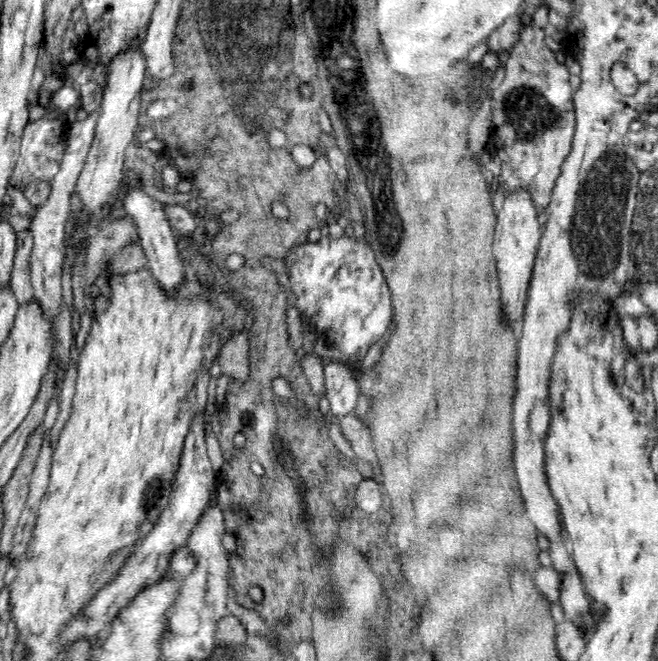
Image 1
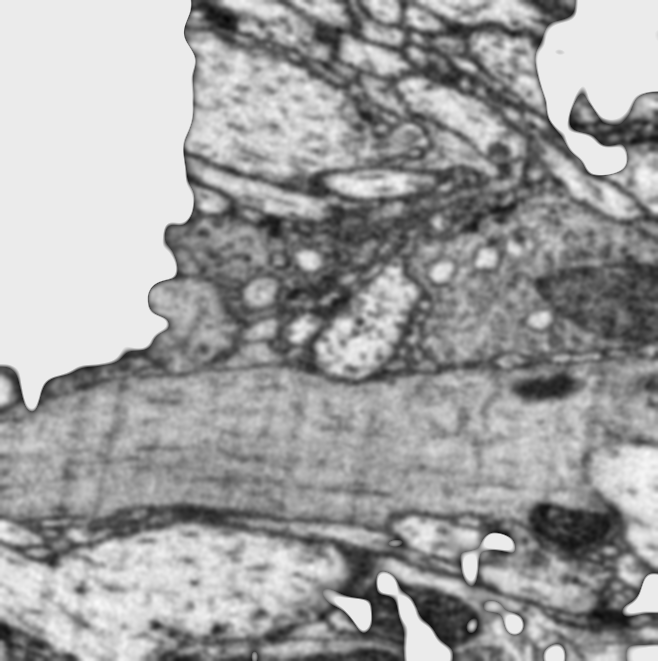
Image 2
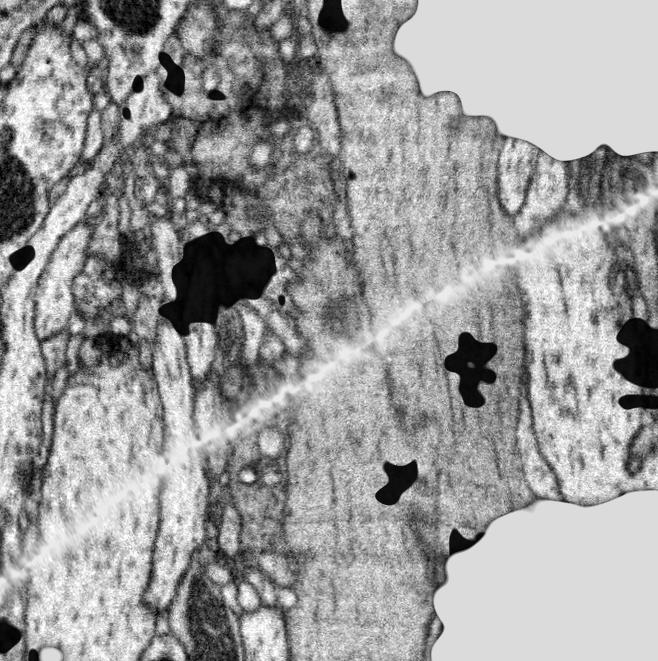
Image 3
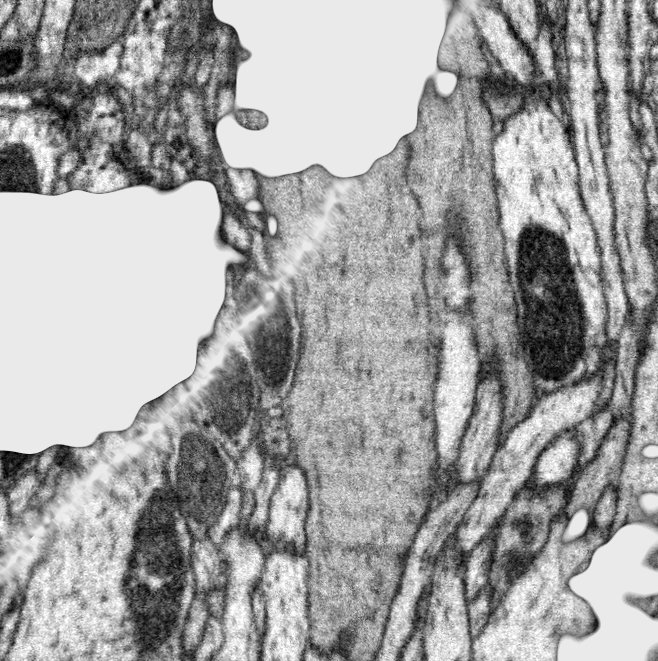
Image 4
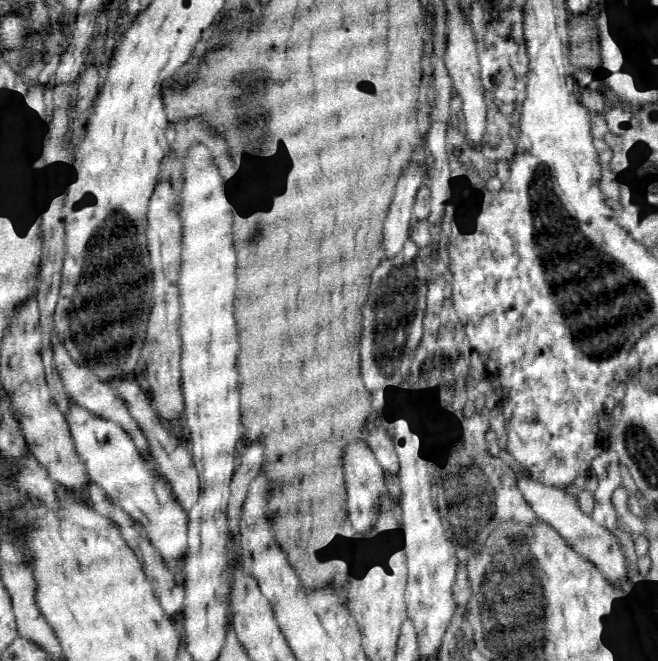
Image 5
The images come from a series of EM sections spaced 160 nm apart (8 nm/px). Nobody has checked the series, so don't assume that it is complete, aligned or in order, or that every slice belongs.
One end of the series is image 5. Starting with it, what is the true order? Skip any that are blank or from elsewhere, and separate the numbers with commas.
5, 4, 3, 2, 1

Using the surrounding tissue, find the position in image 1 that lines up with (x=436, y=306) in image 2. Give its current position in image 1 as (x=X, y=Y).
(x=302, y=219)

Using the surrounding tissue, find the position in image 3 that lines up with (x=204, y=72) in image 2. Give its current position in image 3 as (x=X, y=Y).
(x=81, y=493)

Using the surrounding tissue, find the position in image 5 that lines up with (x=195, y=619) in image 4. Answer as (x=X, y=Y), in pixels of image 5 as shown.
(x=472, y=637)

